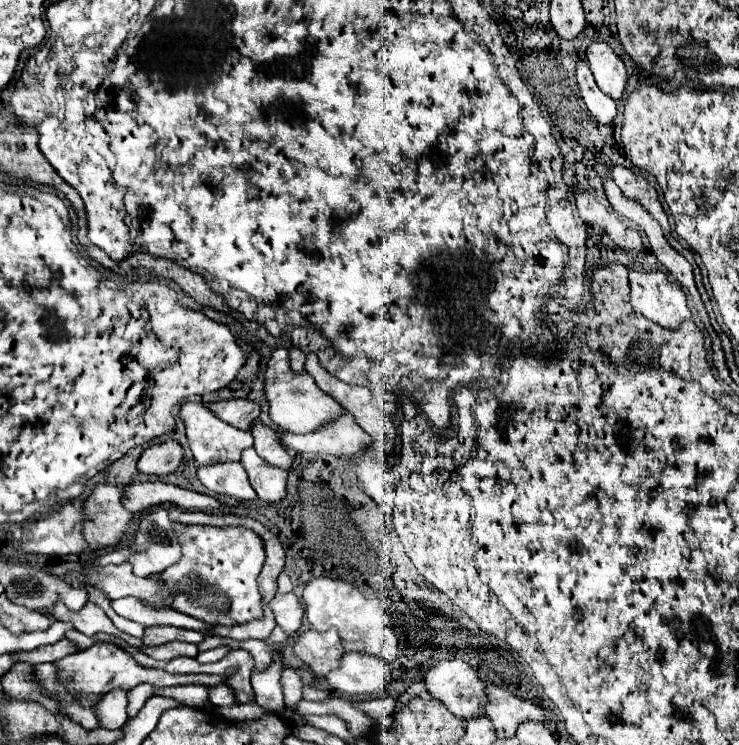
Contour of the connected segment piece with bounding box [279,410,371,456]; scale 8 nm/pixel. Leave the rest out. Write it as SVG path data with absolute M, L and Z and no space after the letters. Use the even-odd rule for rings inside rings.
M347 410L309 434L279 430L279 438L283 446L297 448L302 454L319 452L333 456L353 456L371 444L371 436L355 424L353 416Z

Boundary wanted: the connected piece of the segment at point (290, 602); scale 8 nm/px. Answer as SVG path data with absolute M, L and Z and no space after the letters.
M293 592L289 594L275 594L275 598L269 602L277 624L287 632L293 634L299 630L301 626L301 618L303 618L303 606L297 600L297 596Z

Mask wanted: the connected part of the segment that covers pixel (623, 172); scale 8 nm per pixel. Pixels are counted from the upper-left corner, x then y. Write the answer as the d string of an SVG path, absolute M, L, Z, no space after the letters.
M621 164L611 166L611 176L613 176L615 184L621 186L621 190L623 190L629 198L641 202L643 208L651 212L651 216L661 224L661 228L663 228L663 232L667 234L669 242L671 242L681 254L685 254L685 258L689 258L689 260L693 262L693 256L691 256L687 250L683 250L683 246L679 246L677 242L673 242L671 234L669 234L667 214L663 212L663 208L661 208L661 204L659 204L659 200L657 200L657 190L653 188L653 184L651 184L645 176L641 176L639 172L635 172L635 170L627 168L627 166L621 166Z

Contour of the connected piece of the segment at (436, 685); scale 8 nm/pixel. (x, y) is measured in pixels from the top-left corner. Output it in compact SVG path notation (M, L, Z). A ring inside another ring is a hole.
M447 660L425 674L427 690L441 700L457 718L485 716L487 696L477 672L463 660Z

